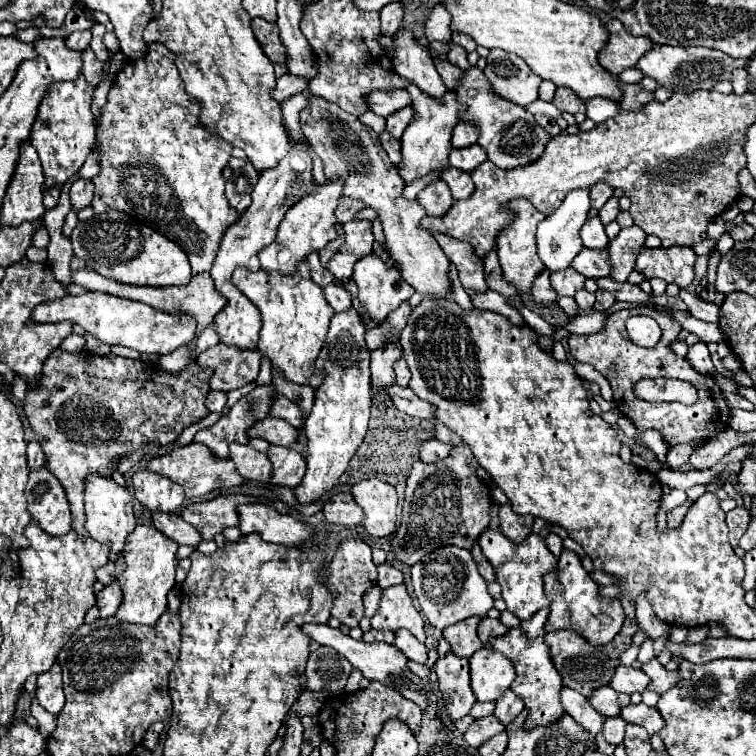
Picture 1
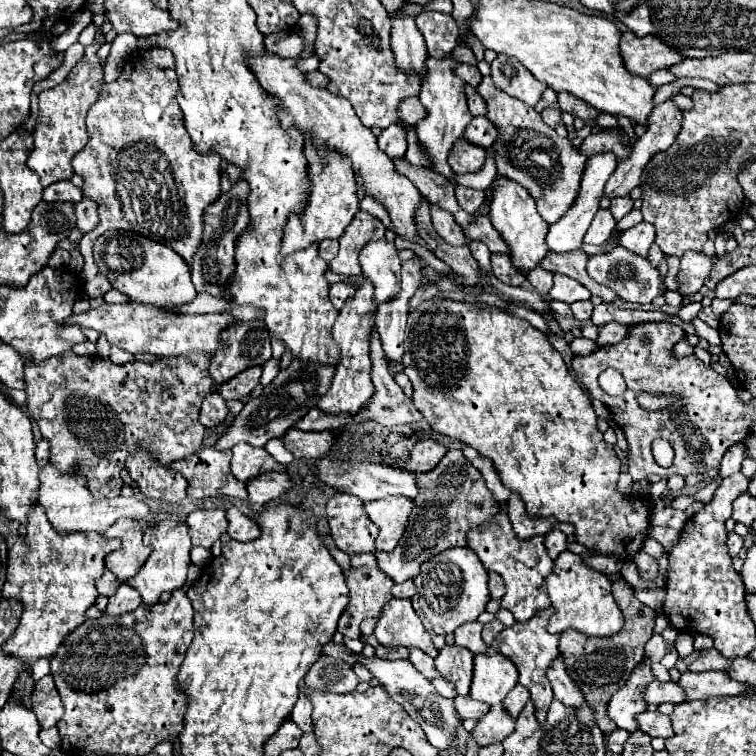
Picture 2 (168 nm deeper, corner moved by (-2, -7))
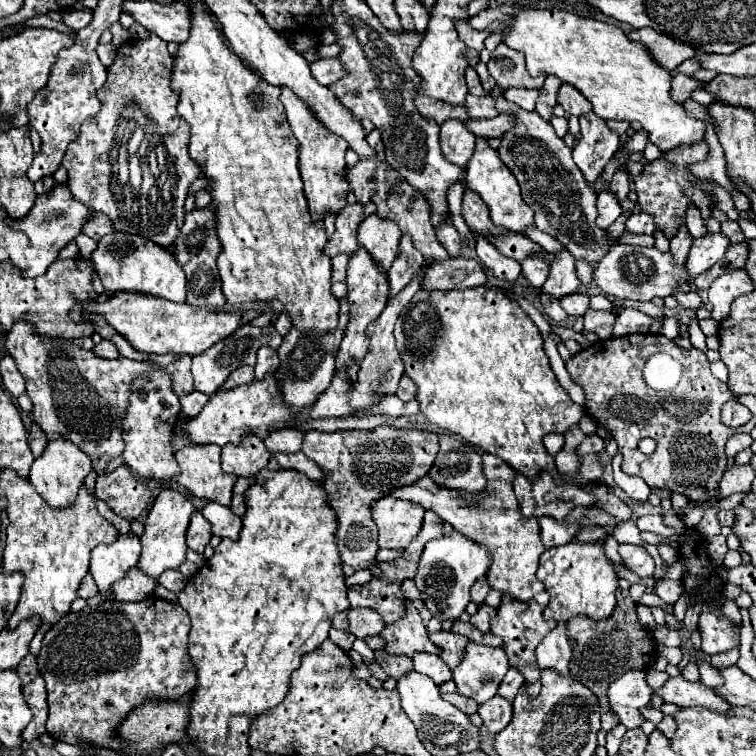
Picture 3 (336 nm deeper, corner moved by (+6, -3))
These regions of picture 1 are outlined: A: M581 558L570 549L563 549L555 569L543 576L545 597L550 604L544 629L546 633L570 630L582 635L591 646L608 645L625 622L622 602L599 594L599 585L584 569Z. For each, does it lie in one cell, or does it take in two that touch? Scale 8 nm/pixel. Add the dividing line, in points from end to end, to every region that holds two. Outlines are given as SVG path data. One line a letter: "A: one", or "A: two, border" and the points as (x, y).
A: one

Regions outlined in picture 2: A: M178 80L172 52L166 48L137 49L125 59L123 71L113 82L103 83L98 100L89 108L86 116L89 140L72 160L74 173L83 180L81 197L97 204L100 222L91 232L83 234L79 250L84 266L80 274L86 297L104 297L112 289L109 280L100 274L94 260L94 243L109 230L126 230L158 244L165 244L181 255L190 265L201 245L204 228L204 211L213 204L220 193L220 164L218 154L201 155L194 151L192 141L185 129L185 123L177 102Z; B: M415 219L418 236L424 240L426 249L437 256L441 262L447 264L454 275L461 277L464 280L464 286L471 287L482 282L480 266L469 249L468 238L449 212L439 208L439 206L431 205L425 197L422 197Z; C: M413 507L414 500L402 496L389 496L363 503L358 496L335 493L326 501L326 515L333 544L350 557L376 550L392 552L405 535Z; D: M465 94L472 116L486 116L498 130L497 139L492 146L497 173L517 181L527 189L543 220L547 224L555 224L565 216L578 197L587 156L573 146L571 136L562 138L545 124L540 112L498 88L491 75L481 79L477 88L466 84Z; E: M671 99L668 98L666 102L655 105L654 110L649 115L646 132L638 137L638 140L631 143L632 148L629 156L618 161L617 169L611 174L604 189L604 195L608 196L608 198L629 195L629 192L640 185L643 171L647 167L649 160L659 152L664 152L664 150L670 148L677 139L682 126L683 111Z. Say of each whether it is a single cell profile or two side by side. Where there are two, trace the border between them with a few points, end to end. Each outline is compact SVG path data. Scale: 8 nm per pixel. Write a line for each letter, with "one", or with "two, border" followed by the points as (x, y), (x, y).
A: one
B: two, border (432, 205), (429, 208), (429, 213), (436, 233), (451, 245), (467, 245)
C: two, border (364, 503), (363, 510), (378, 528), (374, 542), (376, 549)
D: two, border (476, 88), (477, 93), (485, 102), (486, 115)
E: one

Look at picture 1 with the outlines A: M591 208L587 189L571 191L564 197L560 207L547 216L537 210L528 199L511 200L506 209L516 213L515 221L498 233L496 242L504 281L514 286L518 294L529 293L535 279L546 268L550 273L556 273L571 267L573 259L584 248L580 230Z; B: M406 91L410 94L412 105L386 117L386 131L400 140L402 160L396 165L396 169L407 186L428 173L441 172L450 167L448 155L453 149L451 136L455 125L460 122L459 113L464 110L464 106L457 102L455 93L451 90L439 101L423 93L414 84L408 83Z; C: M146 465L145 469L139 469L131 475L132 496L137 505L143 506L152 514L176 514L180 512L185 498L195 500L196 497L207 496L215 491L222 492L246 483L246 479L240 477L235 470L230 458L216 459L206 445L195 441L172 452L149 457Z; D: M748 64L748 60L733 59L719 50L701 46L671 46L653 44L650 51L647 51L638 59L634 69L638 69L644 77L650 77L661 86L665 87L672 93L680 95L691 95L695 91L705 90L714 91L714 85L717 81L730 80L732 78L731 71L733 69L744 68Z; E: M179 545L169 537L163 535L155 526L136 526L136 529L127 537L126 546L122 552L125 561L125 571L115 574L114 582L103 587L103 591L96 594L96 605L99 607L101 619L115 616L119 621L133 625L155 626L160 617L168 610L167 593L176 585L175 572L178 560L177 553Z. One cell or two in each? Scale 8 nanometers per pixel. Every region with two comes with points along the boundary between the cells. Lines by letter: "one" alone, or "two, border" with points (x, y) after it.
A: two, border (546, 216), (538, 223), (535, 230), (538, 259), (546, 267)
B: two, border (412, 105), (415, 111), (414, 117), (402, 132), (400, 139)
C: two, border (146, 467), (150, 472), (156, 472), (176, 482), (183, 489), (183, 494), (186, 497)
D: one
E: two, border (113, 582), (118, 585), (122, 592), (122, 598), (114, 615)

